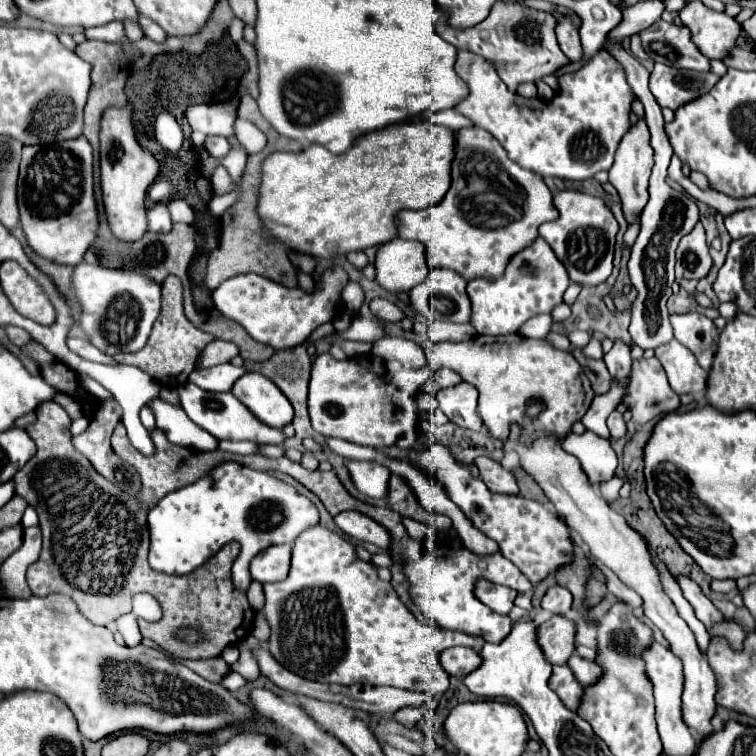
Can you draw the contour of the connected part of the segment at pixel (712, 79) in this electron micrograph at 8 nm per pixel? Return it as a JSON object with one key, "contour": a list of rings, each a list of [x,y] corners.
{"contour":[[[655,63],[655,69],[649,79],[649,89],[653,91],[661,107],[669,107],[675,111],[683,103],[705,95],[719,81],[719,77],[711,71],[693,75],[695,79],[689,77],[687,69],[675,69],[663,63]]]}

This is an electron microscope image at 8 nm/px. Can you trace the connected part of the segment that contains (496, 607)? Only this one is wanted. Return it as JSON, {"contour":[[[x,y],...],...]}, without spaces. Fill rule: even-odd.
{"contour":[[[479,581],[477,587],[475,587],[475,595],[485,605],[489,605],[493,611],[509,615],[509,611],[513,609],[513,601],[517,597],[517,591],[503,587],[503,585],[489,583],[489,581]]]}

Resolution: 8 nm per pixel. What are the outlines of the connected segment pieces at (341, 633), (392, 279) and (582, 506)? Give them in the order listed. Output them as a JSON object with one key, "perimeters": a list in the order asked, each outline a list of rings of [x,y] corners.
{"perimeters":[[[[311,527],[293,543],[293,559],[289,577],[281,583],[265,583],[263,613],[271,625],[269,651],[295,675],[319,683],[337,685],[391,685],[409,691],[425,691],[429,695],[443,693],[449,687],[449,677],[439,665],[439,653],[447,647],[463,645],[479,651],[483,639],[459,631],[441,631],[429,623],[419,623],[411,611],[399,601],[391,583],[381,581],[371,563],[357,559],[355,549],[337,533],[325,527]]],[[[395,237],[379,247],[375,269],[377,283],[383,289],[409,291],[429,273],[429,263],[425,263],[425,245]]],[[[513,423],[509,429],[509,439],[501,441],[503,451],[517,451],[519,453],[521,467],[543,489],[547,499],[553,503],[555,511],[559,515],[563,515],[565,521],[581,533],[583,541],[591,549],[591,555],[597,557],[625,585],[629,585],[631,589],[635,589],[643,597],[645,615],[651,619],[653,625],[657,625],[661,629],[661,633],[665,635],[665,639],[671,645],[673,655],[681,659],[681,665],[683,665],[681,713],[683,713],[685,725],[695,731],[695,737],[701,743],[701,739],[707,739],[713,733],[713,725],[709,721],[713,719],[715,707],[717,707],[715,695],[719,691],[719,679],[717,679],[715,671],[711,669],[711,665],[707,663],[707,659],[701,655],[701,651],[695,643],[693,631],[679,617],[671,599],[663,593],[659,577],[657,577],[657,569],[651,561],[651,555],[649,555],[643,539],[627,525],[627,521],[615,509],[611,509],[607,505],[607,501],[603,497],[599,497],[595,493],[595,487],[589,481],[589,477],[585,475],[585,471],[581,469],[581,463],[573,455],[563,451],[559,437],[555,437],[555,435],[535,437],[535,439],[531,439],[531,445],[525,445],[523,439],[525,439],[525,431],[521,429],[521,425]]]]}

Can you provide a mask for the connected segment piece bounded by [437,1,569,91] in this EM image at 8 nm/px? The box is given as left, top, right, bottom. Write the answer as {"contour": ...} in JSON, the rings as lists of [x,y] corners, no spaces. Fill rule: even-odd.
{"contour":[[[497,1],[483,23],[465,31],[449,27],[445,15],[441,15],[437,23],[437,33],[449,43],[453,43],[457,49],[469,49],[487,59],[493,59],[493,63],[497,63],[499,75],[505,81],[505,85],[509,85],[509,89],[515,91],[521,83],[539,81],[545,75],[551,75],[555,69],[569,63],[565,61],[565,55],[559,49],[555,27],[557,27],[557,17],[551,13],[529,9],[525,5]]]}

